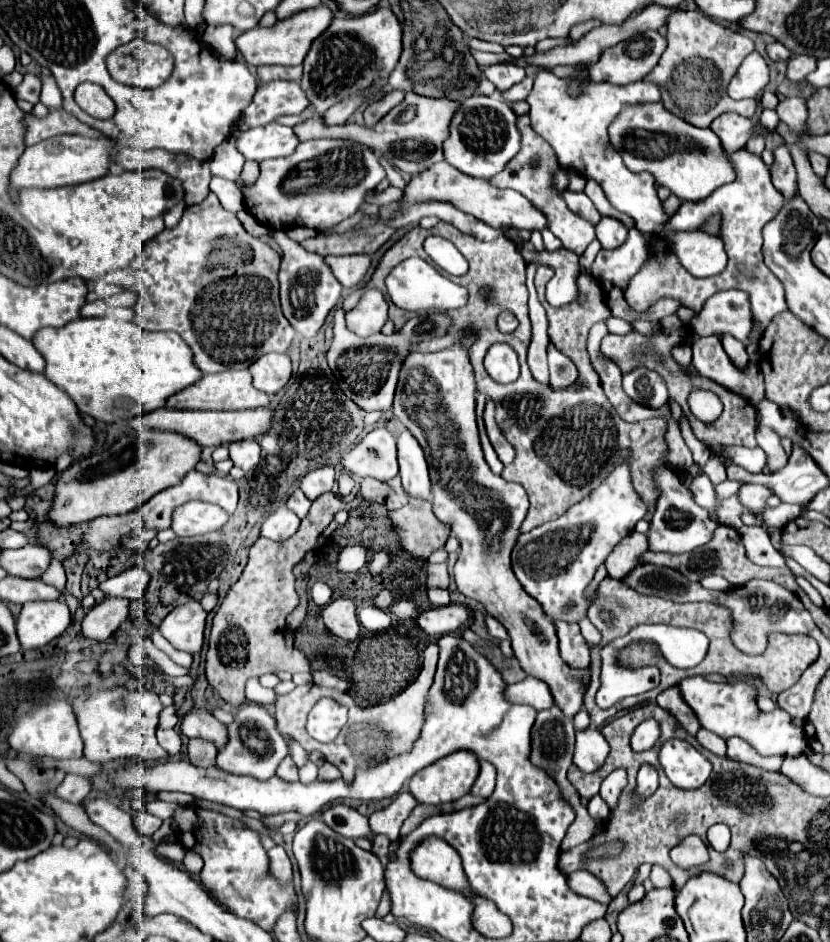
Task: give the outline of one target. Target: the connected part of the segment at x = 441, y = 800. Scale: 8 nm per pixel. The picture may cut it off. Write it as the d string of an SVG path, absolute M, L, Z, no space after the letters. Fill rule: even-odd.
M455 752L419 770L411 782L409 792L419 804L445 804L467 794L479 774L479 760L471 752Z

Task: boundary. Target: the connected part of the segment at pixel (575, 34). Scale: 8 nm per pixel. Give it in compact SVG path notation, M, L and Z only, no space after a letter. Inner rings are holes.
M587 20L587 22L583 22L583 24L575 24L575 26L571 28L571 32L569 32L569 38L581 38L583 34L587 34L591 28L597 28L597 26L601 26L599 20Z

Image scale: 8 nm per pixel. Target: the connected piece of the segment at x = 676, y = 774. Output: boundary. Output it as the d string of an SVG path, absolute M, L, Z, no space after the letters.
M679 738L663 742L659 750L659 764L667 778L683 790L701 788L711 774L711 762L687 740Z

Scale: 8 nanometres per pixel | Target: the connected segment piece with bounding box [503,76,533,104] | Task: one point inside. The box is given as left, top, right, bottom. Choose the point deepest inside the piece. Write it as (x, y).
(520, 91)

